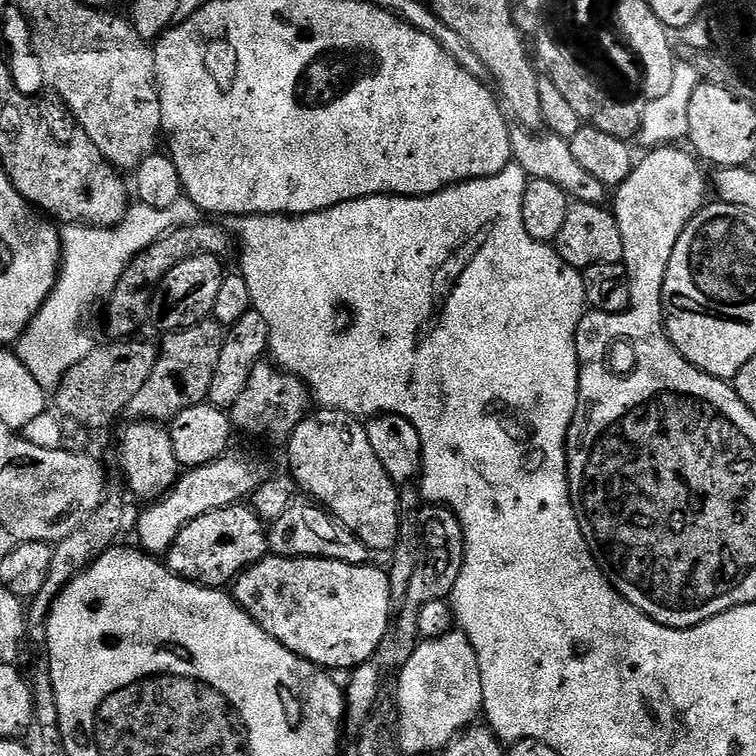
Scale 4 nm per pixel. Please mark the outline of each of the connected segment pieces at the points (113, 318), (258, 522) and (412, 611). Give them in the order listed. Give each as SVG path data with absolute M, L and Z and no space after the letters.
M201 222L199 224L187 224L181 228L176 228L173 232L168 232L162 238L158 238L158 242L154 242L146 250L142 250L137 256L132 259L126 266L126 270L122 274L120 281L116 283L116 288L112 291L108 308L108 328L113 332L113 337L116 338L132 338L137 335L136 332L148 320L148 307L152 301L154 290L162 282L162 278L173 268L178 266L178 262L186 262L186 258L194 258L195 256L219 256L228 258L228 255L233 255L234 252L234 236L231 231L228 232L223 228L223 223L212 222L216 224L207 224Z
M233 506L210 510L202 514L202 518L194 518L194 522L182 526L167 550L166 567L175 576L181 576L192 584L220 590L231 585L245 568L257 564L267 555L265 521L251 507Z
M428 504L421 507L420 546L422 551L418 566L414 570L414 578L399 605L398 615L395 617L388 635L380 643L379 650L371 660L351 669L349 676L352 677L348 680L348 688L346 684L343 689L346 724L353 730L363 728L368 717L376 711L381 703L380 683L384 680L384 668L399 670L414 654L418 643L418 610L426 602L448 600L458 582L458 574L462 574L464 531L460 525L460 520L449 508L442 504Z

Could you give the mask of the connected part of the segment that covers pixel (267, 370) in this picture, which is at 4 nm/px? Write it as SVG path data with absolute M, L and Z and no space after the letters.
M261 362L254 366L254 370L250 374L250 380L246 382L246 388L242 390L242 394L238 398L238 402L234 402L234 406L230 409L232 417L232 426L237 433L245 432L248 436L257 436L260 440L280 440L287 441L298 425L309 415L308 400L310 404L310 393L308 385L300 380L291 372L285 372L283 368L272 362Z

